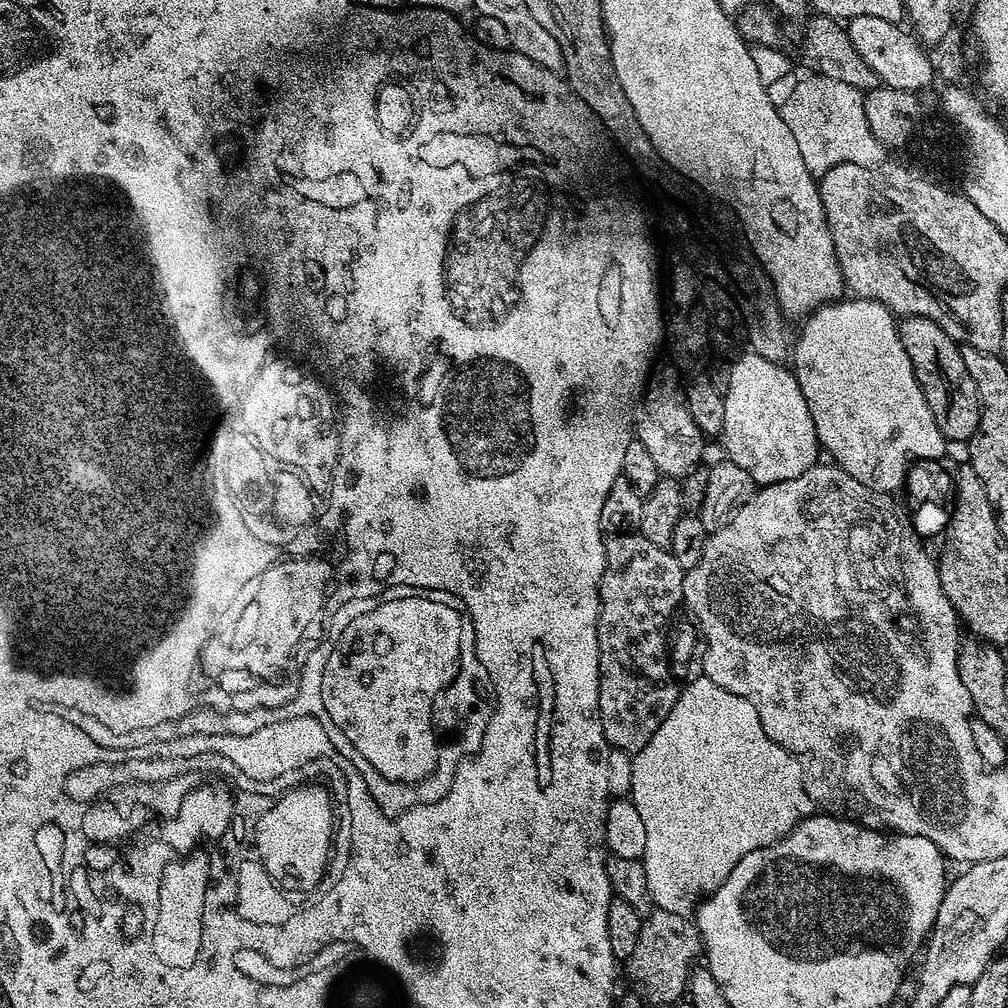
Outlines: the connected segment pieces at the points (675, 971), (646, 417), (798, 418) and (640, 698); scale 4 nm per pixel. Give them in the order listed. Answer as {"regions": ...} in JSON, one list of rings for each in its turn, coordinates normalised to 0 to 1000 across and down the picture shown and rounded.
{"regions":[[[[651,901],[638,910],[633,936],[629,946],[625,946],[621,954],[621,960],[624,970],[635,979],[634,987],[644,997],[667,996],[674,988],[678,989],[682,985],[684,963],[695,948],[694,924],[690,922],[689,916],[680,906]]],[[[653,365],[650,366],[638,390],[637,400],[630,410],[629,433],[648,454],[655,470],[663,474],[678,474],[697,457],[694,455],[698,452],[700,434],[692,427],[688,415],[685,415],[683,400],[679,398],[679,387],[676,378],[671,378],[670,367]]],[[[741,348],[725,362],[724,382],[718,394],[719,414],[714,432],[721,455],[735,462],[752,482],[780,478],[809,463],[813,451],[811,428],[789,370]]],[[[620,530],[617,532],[605,532],[599,537],[599,568],[595,574],[595,612],[593,613],[593,649],[595,650],[595,688],[593,688],[593,704],[595,705],[595,715],[597,716],[597,728],[601,728],[601,736],[604,743],[615,746],[623,746],[622,748],[630,748],[633,744],[637,744],[637,740],[641,740],[641,736],[645,736],[645,732],[649,732],[649,724],[653,724],[653,720],[657,720],[657,716],[661,716],[661,712],[665,708],[665,704],[669,704],[669,696],[675,690],[676,680],[670,671],[667,670],[667,664],[663,661],[663,653],[665,650],[665,626],[663,627],[663,614],[667,611],[667,606],[671,602],[676,602],[679,594],[679,569],[681,564],[673,562],[673,558],[669,554],[669,550],[663,544],[654,544],[649,542],[649,538],[645,538],[640,532],[634,530]]]]}

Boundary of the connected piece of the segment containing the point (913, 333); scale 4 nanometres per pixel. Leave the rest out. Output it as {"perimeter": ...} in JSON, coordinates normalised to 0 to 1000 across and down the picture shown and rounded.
{"perimeter":[[[900,313],[892,318],[891,324],[895,343],[899,343],[899,351],[903,351],[903,363],[907,363],[911,383],[915,383],[915,391],[938,438],[963,438],[972,418],[972,396],[970,383],[966,383],[966,375],[962,375],[962,367],[958,367],[958,359],[954,359],[953,342],[923,315]]]}

